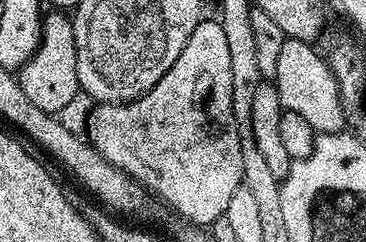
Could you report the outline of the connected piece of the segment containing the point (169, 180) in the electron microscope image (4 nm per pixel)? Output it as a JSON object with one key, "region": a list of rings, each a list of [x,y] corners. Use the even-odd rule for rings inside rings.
{"region":[[[202,19],[171,70],[139,99],[125,104],[98,103],[89,118],[87,139],[107,162],[124,170],[156,199],[158,196],[163,203],[170,204],[185,219],[182,221],[193,226],[211,226],[215,218],[224,216],[231,194],[242,187],[244,174],[239,134],[232,116],[231,58],[223,26],[216,19]]]}

